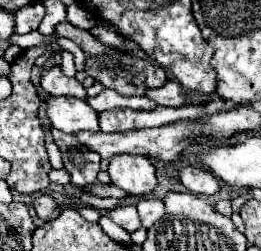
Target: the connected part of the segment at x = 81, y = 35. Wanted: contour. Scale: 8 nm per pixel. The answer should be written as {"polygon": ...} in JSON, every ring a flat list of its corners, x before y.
{"polygon":[[66,21,66,23,60,23,56,27,56,33,72,39,86,53,86,69,84,71,88,75,92,75,98,83,102,83,108,89,114,89,120,95,128,95,128,97,132,97,132,95,144,95,148,89,156,89,156,87,162,87,166,83,166,71,162,67,154,65,150,59,138,59,132,53,124,53,124,51,118,51,116,47,104,45,90,31,72,27]]}

